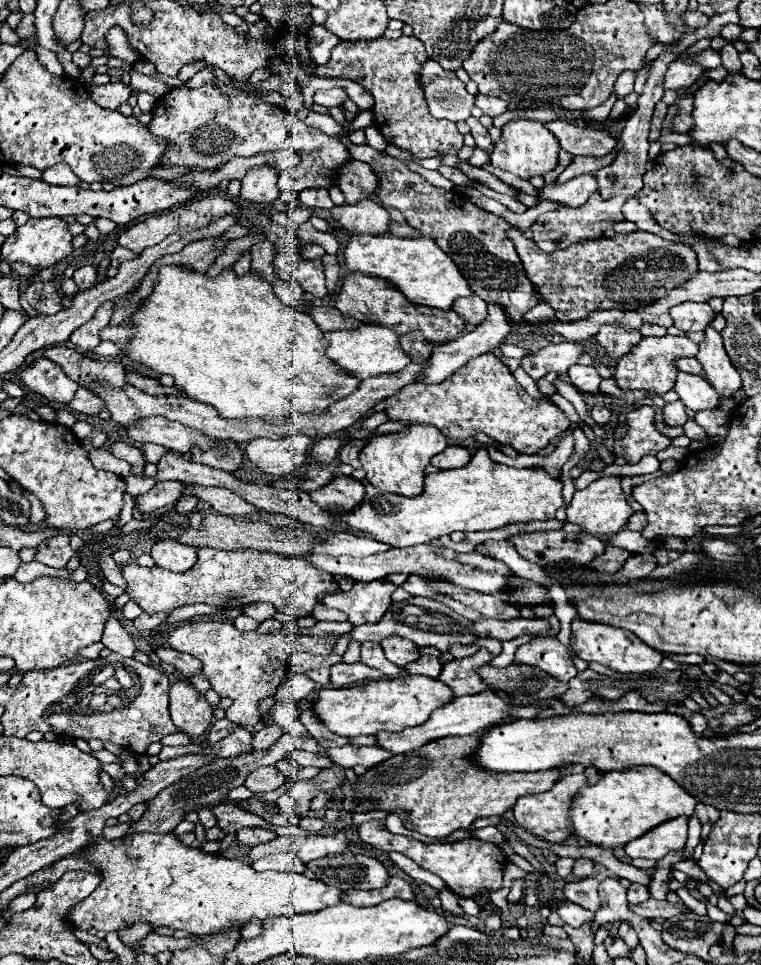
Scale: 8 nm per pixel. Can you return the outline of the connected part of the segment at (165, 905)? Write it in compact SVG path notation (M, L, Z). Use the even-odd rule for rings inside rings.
M137 833L127 839L107 841L99 837L93 845L89 845L87 857L95 863L95 867L103 873L103 881L99 887L83 901L79 901L73 911L69 913L69 921L79 929L97 929L97 931L117 931L123 925L131 925L135 921L147 921L157 927L173 927L185 929L191 935L219 935L227 931L241 931L253 919L265 921L269 917L281 915L295 915L303 911L321 911L325 907L333 907L343 903L343 891L339 887L325 885L319 879L309 879L303 873L275 873L265 871L257 873L251 865L225 859L221 855L209 855L199 851L197 847L185 847L179 839L169 835L155 835L155 833Z

